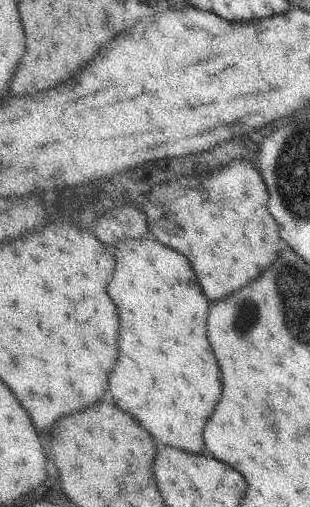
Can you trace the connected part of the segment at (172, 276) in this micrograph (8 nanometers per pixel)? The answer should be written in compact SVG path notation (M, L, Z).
M122 239L118 245L118 273L110 295L122 309L122 337L120 361L112 373L112 395L122 409L134 413L154 437L166 445L178 445L202 453L206 449L204 429L214 415L224 395L224 381L220 361L210 345L208 315L212 309L210 297L204 293L200 279L190 259L158 239Z

